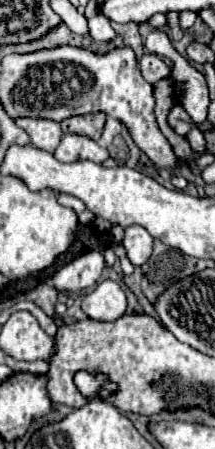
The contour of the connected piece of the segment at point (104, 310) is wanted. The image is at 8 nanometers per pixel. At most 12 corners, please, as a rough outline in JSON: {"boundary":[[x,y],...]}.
{"boundary":[[107,279],[85,295],[89,319],[117,321],[127,311],[119,283]]}

